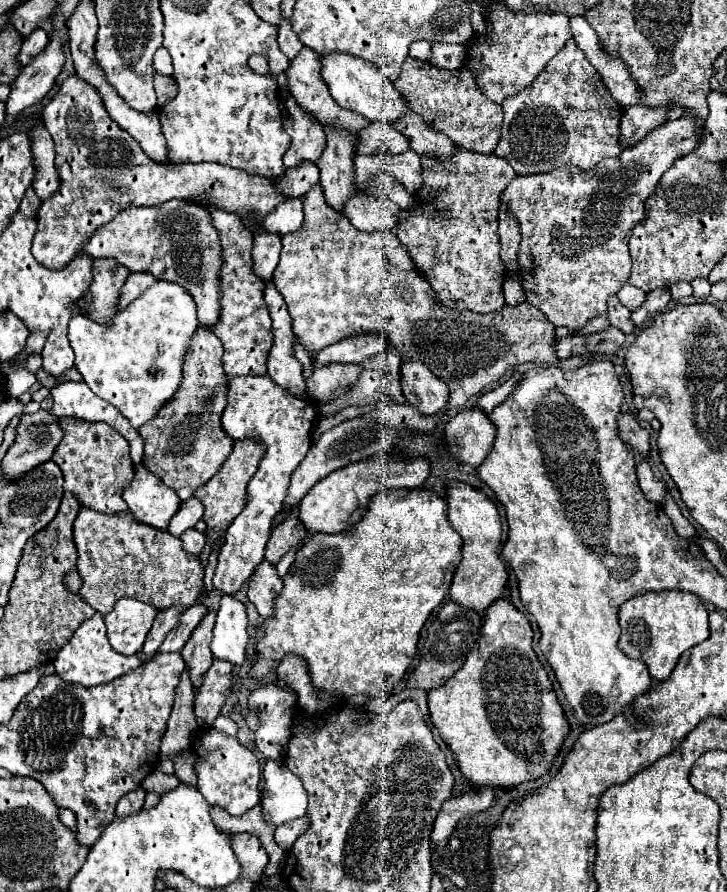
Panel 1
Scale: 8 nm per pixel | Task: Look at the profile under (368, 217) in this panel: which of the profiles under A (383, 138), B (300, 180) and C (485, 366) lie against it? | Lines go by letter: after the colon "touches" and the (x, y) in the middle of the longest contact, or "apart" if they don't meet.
A: apart
B: apart
C: touches (362, 230)

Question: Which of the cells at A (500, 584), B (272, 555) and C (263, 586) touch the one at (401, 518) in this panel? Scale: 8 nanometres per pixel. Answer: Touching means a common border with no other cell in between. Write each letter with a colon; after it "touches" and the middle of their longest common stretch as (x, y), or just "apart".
A: touches (461, 545)
B: touches (303, 543)
C: touches (274, 600)

